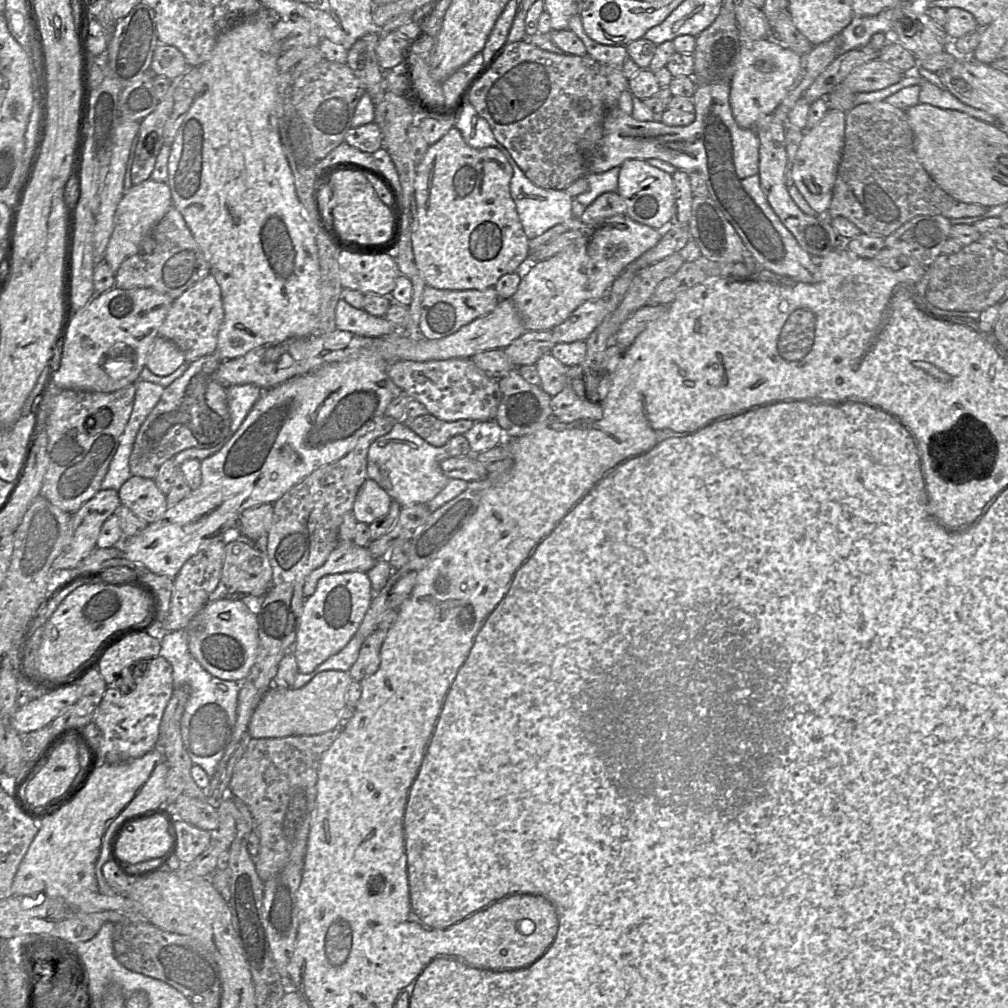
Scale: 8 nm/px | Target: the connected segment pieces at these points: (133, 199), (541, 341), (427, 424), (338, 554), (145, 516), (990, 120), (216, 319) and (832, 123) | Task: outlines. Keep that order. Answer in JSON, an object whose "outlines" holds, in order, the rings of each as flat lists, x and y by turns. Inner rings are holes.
{"outlines":[[[147,179,124,194,120,201,115,216,114,230,107,245,104,261,116,274,122,262,138,254,150,254,155,249,153,229,162,220,167,211,172,207,170,188,165,182]],[[551,330,525,331,503,351,516,367,520,367,535,364,542,355,550,353,555,344]],[[429,413,416,418,403,419,406,419,406,426,434,447,443,447,450,438,463,435,475,423,469,419,443,421]],[[353,542,339,543,325,563,313,570,306,578,303,586,304,598,309,598,315,592,317,583,323,576,352,571,366,573,377,561,368,547,361,547]],[[132,475,118,494,121,504,148,524,159,519,168,509,166,495,153,479]],[[924,79,920,81,919,86,919,103,963,112,978,120,995,126,995,121,997,120,996,117,982,110,965,105,954,97,946,88,935,86,931,82]],[[209,273,173,301,159,328,159,336,175,343,184,353,185,361,191,363,214,353,223,319,221,290,214,276]],[[828,109,824,118,813,128,806,129,797,151,792,175,794,185,819,216,826,215,842,158,845,138,846,113,837,109]]]}

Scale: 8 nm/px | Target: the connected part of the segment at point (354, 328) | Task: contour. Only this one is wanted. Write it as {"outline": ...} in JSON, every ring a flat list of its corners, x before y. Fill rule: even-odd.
{"outline":[[342,298,336,305,335,324,337,330,364,337,381,337,400,330,384,317,373,316,363,309,356,309]]}

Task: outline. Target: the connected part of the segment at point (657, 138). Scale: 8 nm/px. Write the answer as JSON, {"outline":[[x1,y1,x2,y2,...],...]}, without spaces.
{"outline":[[730,81,698,84,693,94,695,120,688,126,667,126,662,122,638,121,623,112,619,106,610,109,603,122,603,136,595,149,588,153,588,173,599,174,621,166,627,159,656,158,687,173,697,172,708,188,709,195,725,218,733,226,759,267,803,283,820,280,818,260,804,251,794,236,783,225,768,203,759,177,759,139,755,129,741,128,735,121,730,106]]}

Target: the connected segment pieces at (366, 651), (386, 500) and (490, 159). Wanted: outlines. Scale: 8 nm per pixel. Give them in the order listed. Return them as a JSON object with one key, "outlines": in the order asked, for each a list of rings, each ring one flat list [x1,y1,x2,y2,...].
{"outlines":[[[376,629,363,642,358,658,349,670,353,680,358,682,374,674,380,666,380,651,387,631]],[[367,478,361,485,353,504,353,515,358,522,371,524,386,515,393,500,377,482]],[[456,127,428,147,415,169,416,228,411,236,414,262,425,285,440,290,484,290,494,287,503,275,526,268,529,239,510,194,512,175,513,169,501,151,470,147]]]}

